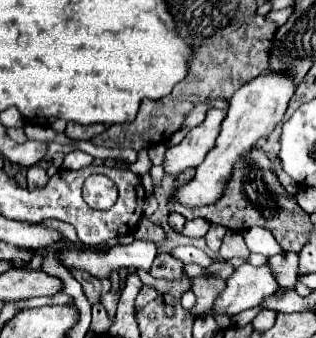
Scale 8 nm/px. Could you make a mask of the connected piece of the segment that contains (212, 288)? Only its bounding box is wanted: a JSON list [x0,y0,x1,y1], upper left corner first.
[191,277,225,317]

